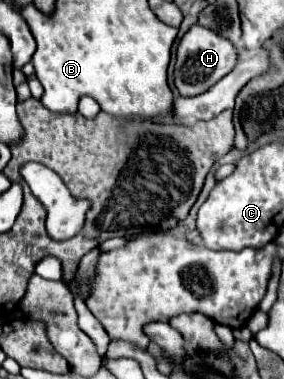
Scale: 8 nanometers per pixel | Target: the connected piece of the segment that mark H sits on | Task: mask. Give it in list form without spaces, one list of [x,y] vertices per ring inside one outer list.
[[[194,24],[180,40],[176,50],[176,64],[174,64],[174,84],[182,96],[198,96],[212,88],[220,78],[224,78],[236,66],[236,48],[230,40],[222,38],[220,34]]]

